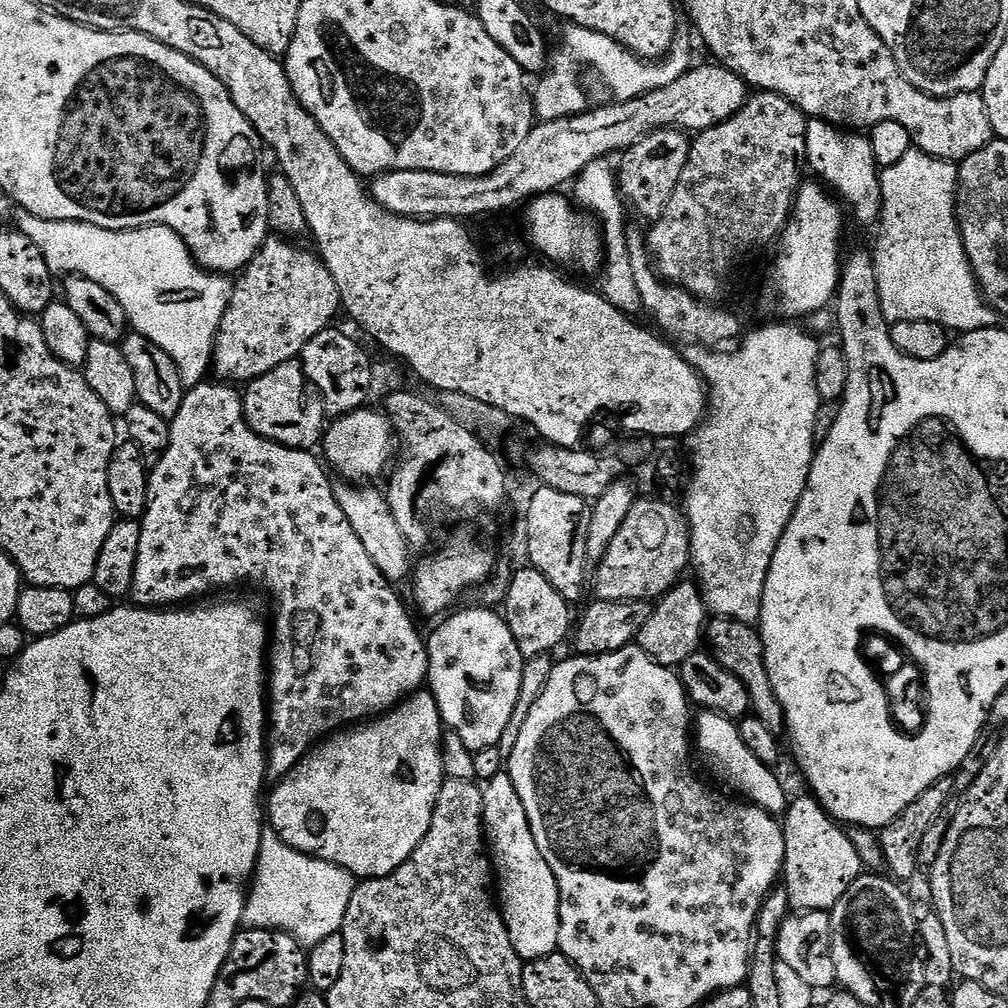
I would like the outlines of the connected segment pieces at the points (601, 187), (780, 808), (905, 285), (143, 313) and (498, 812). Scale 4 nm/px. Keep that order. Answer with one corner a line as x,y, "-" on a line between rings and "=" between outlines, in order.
607,159
595,160
589,166
586,166
582,174
578,176
574,182
572,190
576,196
575,199
585,211
588,211
598,224
604,237
605,246
605,267
602,274
604,282
600,286
601,295
605,296
619,312
627,313
628,308
633,308
637,313
641,313
642,298
634,281
632,274
632,266
630,262
629,252
627,250
627,231
626,214
628,210
623,196
620,195
619,181
615,169
609,165
=
701,711
694,724
694,744
699,755
701,752
722,775
728,776
729,782
741,792
737,793
747,803
756,804
773,814
783,813
790,803
790,796
784,793
779,778
772,773
775,771
765,761
757,758
751,747
748,749
747,742
740,737
736,728
739,727
727,716
719,716
717,712
=
913,150
902,158
902,162
896,162
894,166
883,169
880,174
880,241
874,247
874,259
876,261
876,285
878,286
878,298
882,306
882,314
886,317
889,325
898,322
938,322
943,328
951,330
956,334
982,330
983,328
995,328
998,324
998,313
980,290
980,284
972,272
972,264
964,249
964,239
960,236
960,225
958,223
958,185
960,183
960,169
953,161
939,160
933,156
927,156
924,152
=
23,210
17,211
15,216
15,227
26,234
26,238
30,238
30,242
34,242
38,250
42,250
42,258
46,258
46,266
50,266
52,273
60,278
90,278
90,282
98,282
102,290
110,290
110,294
114,294
114,298
122,302
122,310
126,310
129,325
139,335
162,346
162,350
166,350
166,354
174,358
185,389
205,383
207,376
204,375
207,372
209,375
212,368
212,354
216,347
216,337
220,334
220,324
229,310
234,293
234,284
228,281
231,279
227,275
205,270
197,264
192,251
184,245
183,238
166,226
115,232
77,220
43,220
=
502,771
494,779
487,781
483,789
484,834
490,849
494,876
498,881
498,907
510,934
510,942
520,959
525,962
553,955
560,947
560,891
554,878
554,870
550,870
546,858
542,858
542,850
538,850
538,842
534,842
534,830
530,830
526,806
522,806
522,798
518,798
518,790
514,790
514,782
508,777
507,771

